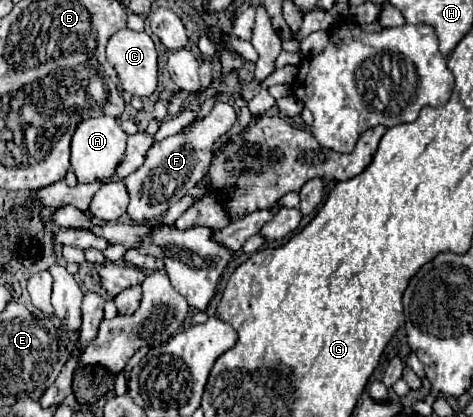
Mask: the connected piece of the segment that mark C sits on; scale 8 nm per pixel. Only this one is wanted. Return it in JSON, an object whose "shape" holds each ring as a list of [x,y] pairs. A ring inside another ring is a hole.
{"shape":[[[131,29],[117,31],[107,43],[107,61],[115,67],[119,81],[123,85],[123,91],[137,95],[137,97],[153,95],[153,91],[157,87],[157,77],[159,77],[157,51],[155,51],[151,37],[145,31],[141,31],[141,33],[131,31]]]}

